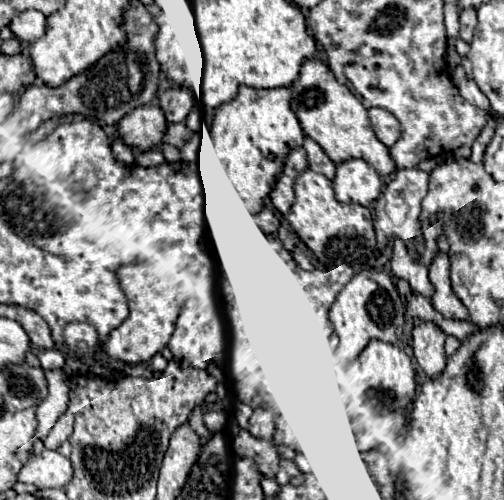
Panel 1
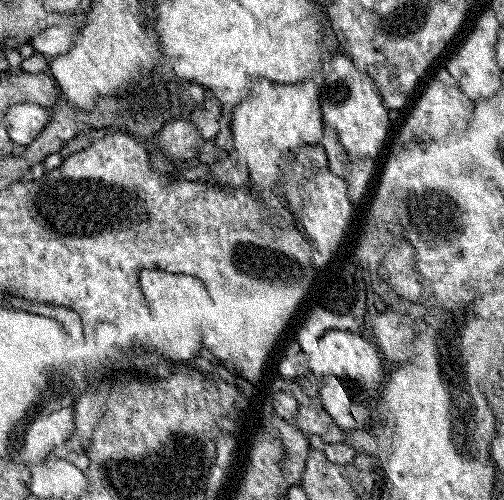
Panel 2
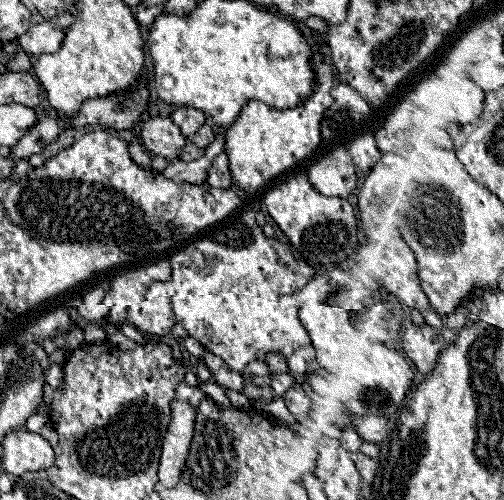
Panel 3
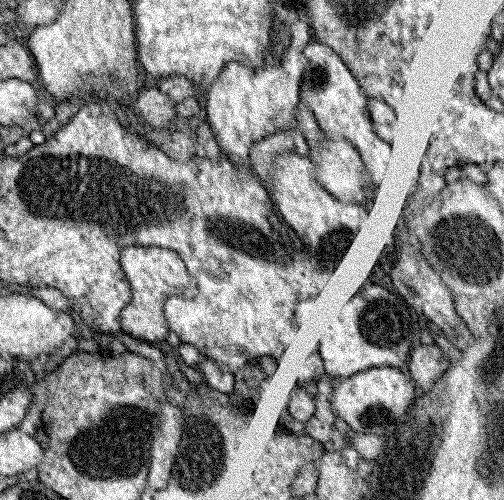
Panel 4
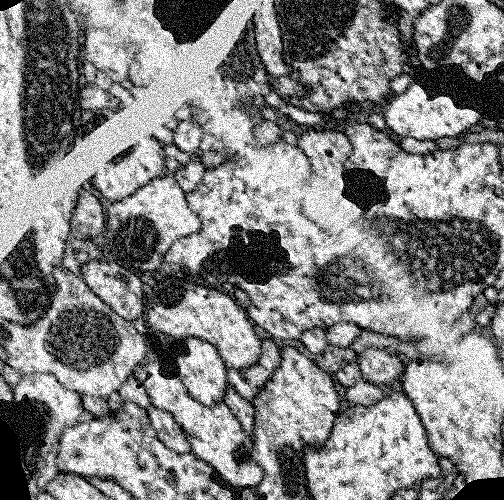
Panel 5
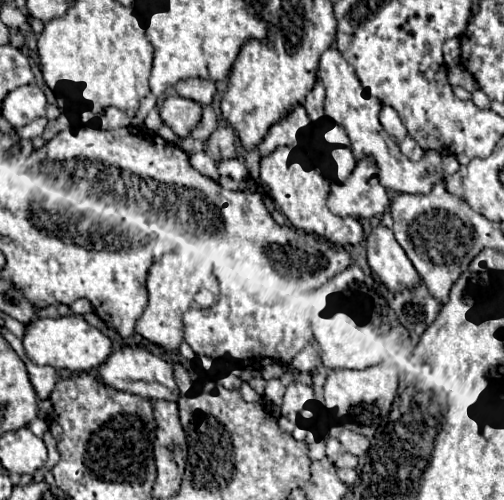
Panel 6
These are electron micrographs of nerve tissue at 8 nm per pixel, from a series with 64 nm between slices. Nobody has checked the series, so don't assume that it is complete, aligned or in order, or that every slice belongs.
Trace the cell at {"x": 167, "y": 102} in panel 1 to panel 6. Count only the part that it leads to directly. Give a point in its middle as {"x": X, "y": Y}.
{"x": 202, "y": 92}

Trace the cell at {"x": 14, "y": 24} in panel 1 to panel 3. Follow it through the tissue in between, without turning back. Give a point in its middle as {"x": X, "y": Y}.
{"x": 43, "y": 39}

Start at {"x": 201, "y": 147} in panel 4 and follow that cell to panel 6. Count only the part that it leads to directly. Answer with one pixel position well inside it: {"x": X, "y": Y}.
{"x": 232, "y": 168}

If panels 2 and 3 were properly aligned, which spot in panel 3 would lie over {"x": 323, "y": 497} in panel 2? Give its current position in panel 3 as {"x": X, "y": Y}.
{"x": 336, "y": 485}

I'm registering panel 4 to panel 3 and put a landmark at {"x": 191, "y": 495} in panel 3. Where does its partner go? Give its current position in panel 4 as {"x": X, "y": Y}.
{"x": 181, "y": 496}

